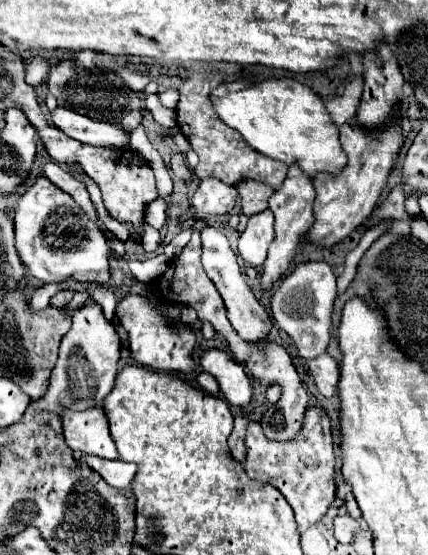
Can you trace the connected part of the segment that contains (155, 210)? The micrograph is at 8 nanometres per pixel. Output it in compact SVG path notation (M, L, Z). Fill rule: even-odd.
M157 197L155 201L149 203L149 209L147 209L147 217L145 221L155 227L155 229L161 229L165 225L165 219L167 219L167 201Z

